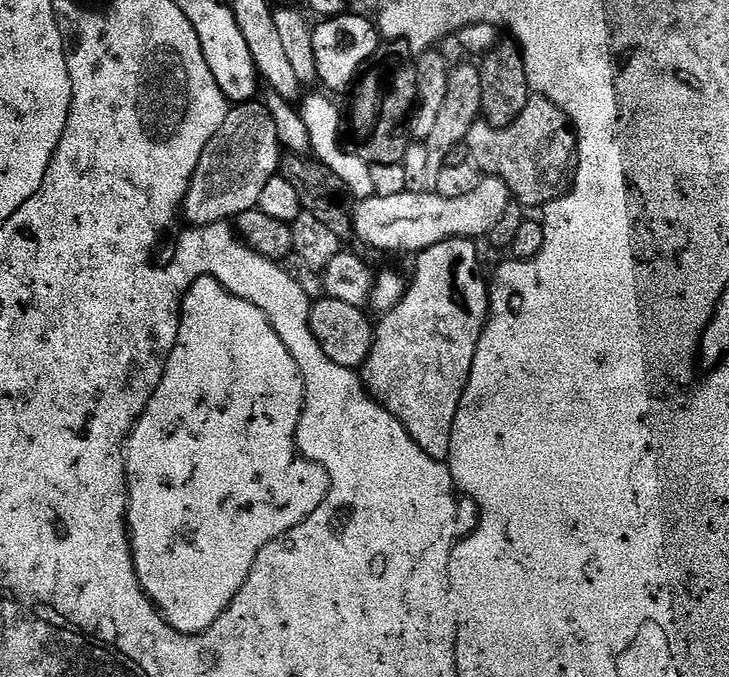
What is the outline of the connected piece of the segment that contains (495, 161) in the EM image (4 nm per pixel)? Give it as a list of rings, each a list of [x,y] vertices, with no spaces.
[[[532,94],[529,95],[522,112],[505,128],[491,128],[483,122],[472,124],[468,130],[467,148],[472,155],[469,156],[471,163],[475,164],[483,175],[497,176],[499,180],[506,182],[515,203],[517,200],[524,208],[540,210],[551,200],[557,200],[569,183],[570,169],[576,154],[576,133],[562,109],[554,106],[554,102],[550,102],[545,96]]]

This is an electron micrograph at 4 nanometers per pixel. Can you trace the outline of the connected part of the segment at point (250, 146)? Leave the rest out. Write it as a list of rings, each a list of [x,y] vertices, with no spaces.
[[[240,102],[229,107],[226,122],[210,138],[206,150],[196,161],[196,173],[188,182],[188,193],[184,196],[183,211],[189,212],[196,219],[197,225],[228,222],[240,216],[243,212],[249,212],[251,208],[259,205],[262,198],[262,189],[266,182],[270,182],[272,176],[277,175],[282,163],[282,147],[275,130],[274,118],[271,117],[263,103]]]

